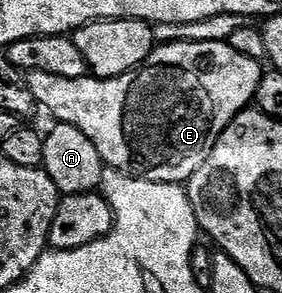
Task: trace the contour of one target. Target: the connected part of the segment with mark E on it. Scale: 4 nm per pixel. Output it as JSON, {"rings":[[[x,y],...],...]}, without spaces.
{"rings":[[[188,41],[155,46],[154,52],[139,67],[120,77],[73,79],[56,77],[56,73],[31,71],[26,75],[26,84],[41,110],[43,107],[51,111],[58,123],[80,129],[80,133],[96,145],[107,168],[133,175],[135,179],[182,185],[194,176],[204,161],[208,161],[212,145],[216,145],[227,125],[254,103],[254,94],[264,74],[262,66],[259,60],[236,53],[229,42]]]}

